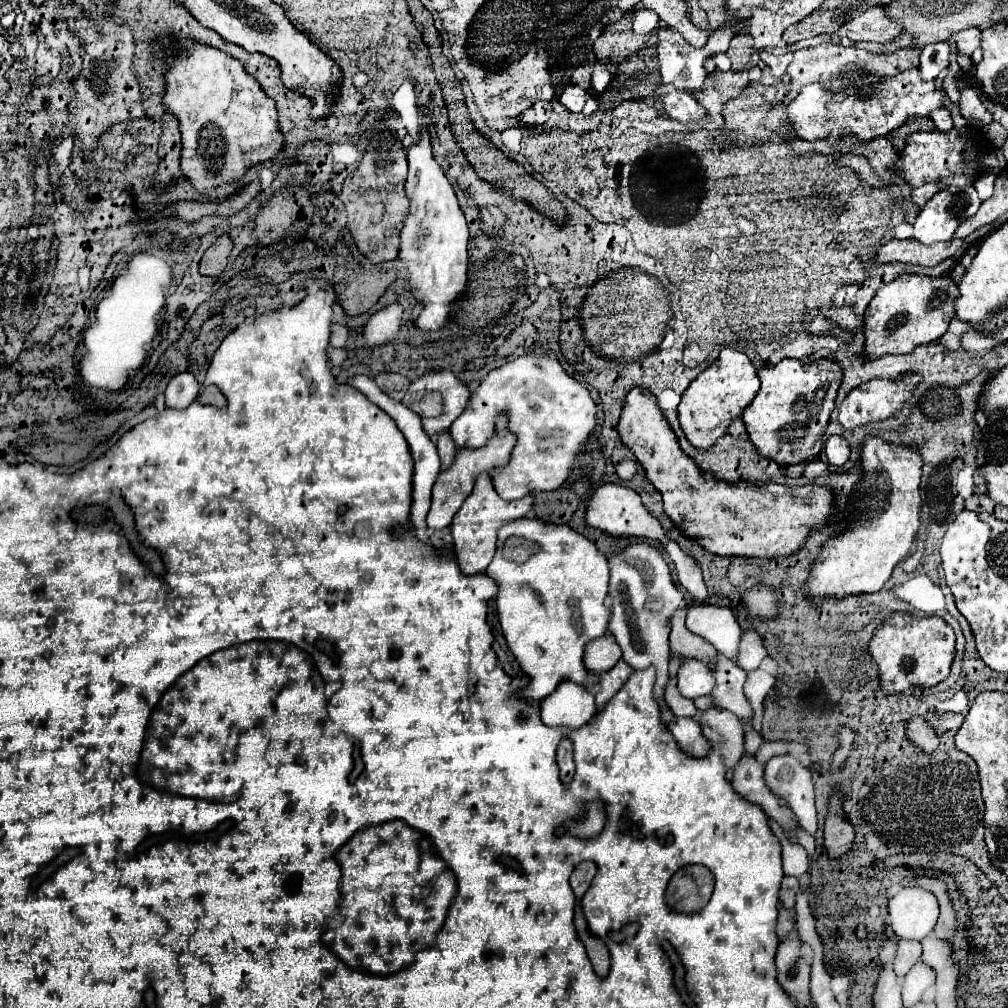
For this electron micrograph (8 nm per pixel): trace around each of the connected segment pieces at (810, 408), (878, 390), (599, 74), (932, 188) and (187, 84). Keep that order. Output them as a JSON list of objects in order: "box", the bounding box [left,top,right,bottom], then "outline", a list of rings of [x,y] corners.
[{"box":[743,357,841,465],"outline":[[[833,357],[811,361],[783,359],[777,365],[765,363],[757,369],[761,389],[751,405],[743,411],[743,423],[751,443],[763,457],[779,465],[795,465],[815,459],[825,447],[825,429],[835,407],[841,385],[841,365]]]},{"box":[839,375,919,429],"outline":[[[907,375],[903,381],[871,379],[853,389],[839,409],[839,421],[845,429],[855,429],[871,421],[887,419],[911,397],[919,375]]]},{"box":[591,63,614,95],"outline":[[[599,63],[594,67],[592,77],[591,77],[591,88],[594,89],[597,94],[601,95],[602,92],[607,89],[607,87],[613,81],[614,76],[611,75],[606,69],[602,69]]]},{"box":[913,181,941,209],"outline":[[[929,181],[929,183],[923,183],[923,185],[919,185],[917,189],[913,189],[913,203],[921,209],[927,201],[929,201],[929,197],[933,195],[933,193],[937,193],[937,189],[941,189],[941,181]]]},{"box":[163,43,283,195],"outline":[[[187,43],[183,51],[187,53],[181,53],[177,61],[169,63],[163,105],[179,119],[179,129],[183,135],[181,171],[201,195],[207,195],[223,183],[237,181],[249,167],[275,157],[283,147],[283,137],[277,127],[275,103],[263,93],[255,77],[251,77],[237,59],[199,43]]]}]

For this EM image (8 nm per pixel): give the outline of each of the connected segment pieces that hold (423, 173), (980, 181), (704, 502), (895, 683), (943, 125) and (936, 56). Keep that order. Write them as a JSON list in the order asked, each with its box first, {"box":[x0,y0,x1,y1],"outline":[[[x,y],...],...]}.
[{"box":[399,129,469,331],"outline":[[[427,129],[421,131],[421,139],[417,143],[407,147],[407,161],[409,175],[405,181],[405,193],[411,207],[401,229],[399,257],[407,265],[407,279],[415,297],[425,305],[423,313],[415,321],[417,327],[423,331],[437,331],[447,323],[451,303],[465,289],[469,227],[451,183],[433,157],[433,145]]]},{"box":[975,173,995,201],"outline":[[[981,173],[975,179],[975,189],[977,189],[981,201],[985,201],[993,195],[993,183],[995,183],[995,175],[989,175],[989,173]]]},{"box":[617,389,833,557],"outline":[[[631,389],[617,425],[621,441],[635,453],[647,479],[663,495],[667,517],[703,549],[715,555],[737,557],[781,557],[793,555],[805,543],[811,529],[827,523],[833,493],[829,487],[805,485],[787,487],[779,483],[725,485],[701,473],[697,463],[681,451],[677,437],[665,415],[657,407],[657,397],[647,389]]]},{"box":[869,611,955,693],"outline":[[[899,611],[875,629],[875,635],[869,643],[869,653],[877,661],[881,687],[887,693],[907,691],[909,685],[935,687],[949,675],[955,655],[955,633],[951,625],[937,615],[917,617]]]},{"box":[929,107,953,133],"outline":[[[941,107],[941,109],[933,111],[929,117],[933,120],[935,126],[939,130],[943,130],[944,132],[948,133],[953,128],[951,114],[945,107]]]},{"box":[919,41,951,81],"outline":[[[947,41],[925,45],[921,51],[921,63],[919,63],[921,79],[925,81],[935,79],[949,65],[949,57],[951,57],[951,47]]]}]

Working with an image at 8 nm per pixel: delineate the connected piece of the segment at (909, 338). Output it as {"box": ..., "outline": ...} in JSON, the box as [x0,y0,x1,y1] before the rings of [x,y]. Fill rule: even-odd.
{"box":[863,275,957,357],"outline":[[[899,275],[889,285],[881,287],[865,309],[865,347],[863,357],[905,355],[917,345],[937,341],[947,331],[955,317],[953,301],[957,299],[957,285],[951,277],[921,277]]]}

